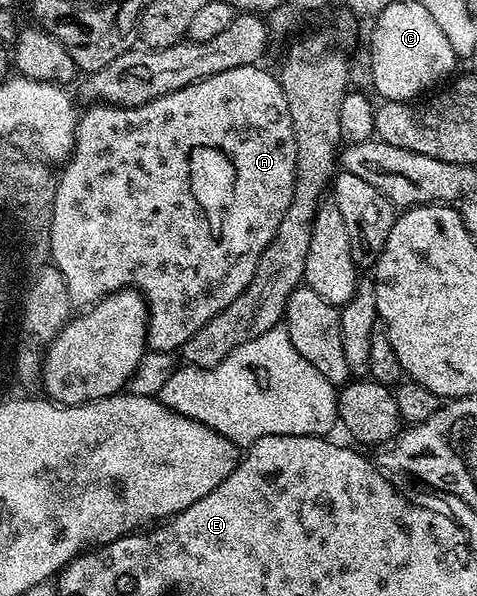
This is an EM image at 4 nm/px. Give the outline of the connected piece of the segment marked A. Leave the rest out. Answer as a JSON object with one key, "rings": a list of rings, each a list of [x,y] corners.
{"rings":[[[251,64],[238,66],[238,70],[222,70],[222,74],[202,78],[182,90],[174,90],[174,94],[154,98],[154,102],[146,102],[137,108],[118,108],[115,104],[96,102],[88,106],[85,112],[83,109],[79,113],[76,121],[76,145],[57,179],[50,226],[50,260],[64,275],[68,298],[73,305],[91,306],[103,296],[119,292],[121,288],[136,289],[148,306],[147,347],[172,354],[191,336],[198,334],[198,330],[202,330],[202,326],[206,326],[210,318],[226,310],[226,306],[230,306],[230,302],[234,302],[234,298],[238,298],[238,294],[242,294],[246,286],[250,286],[250,278],[254,278],[258,258],[262,258],[262,250],[266,250],[270,238],[274,238],[274,230],[278,230],[278,222],[282,222],[282,214],[286,214],[286,206],[290,206],[295,181],[296,143],[290,110],[286,106],[279,79],[273,73],[271,76],[264,66]]]}

